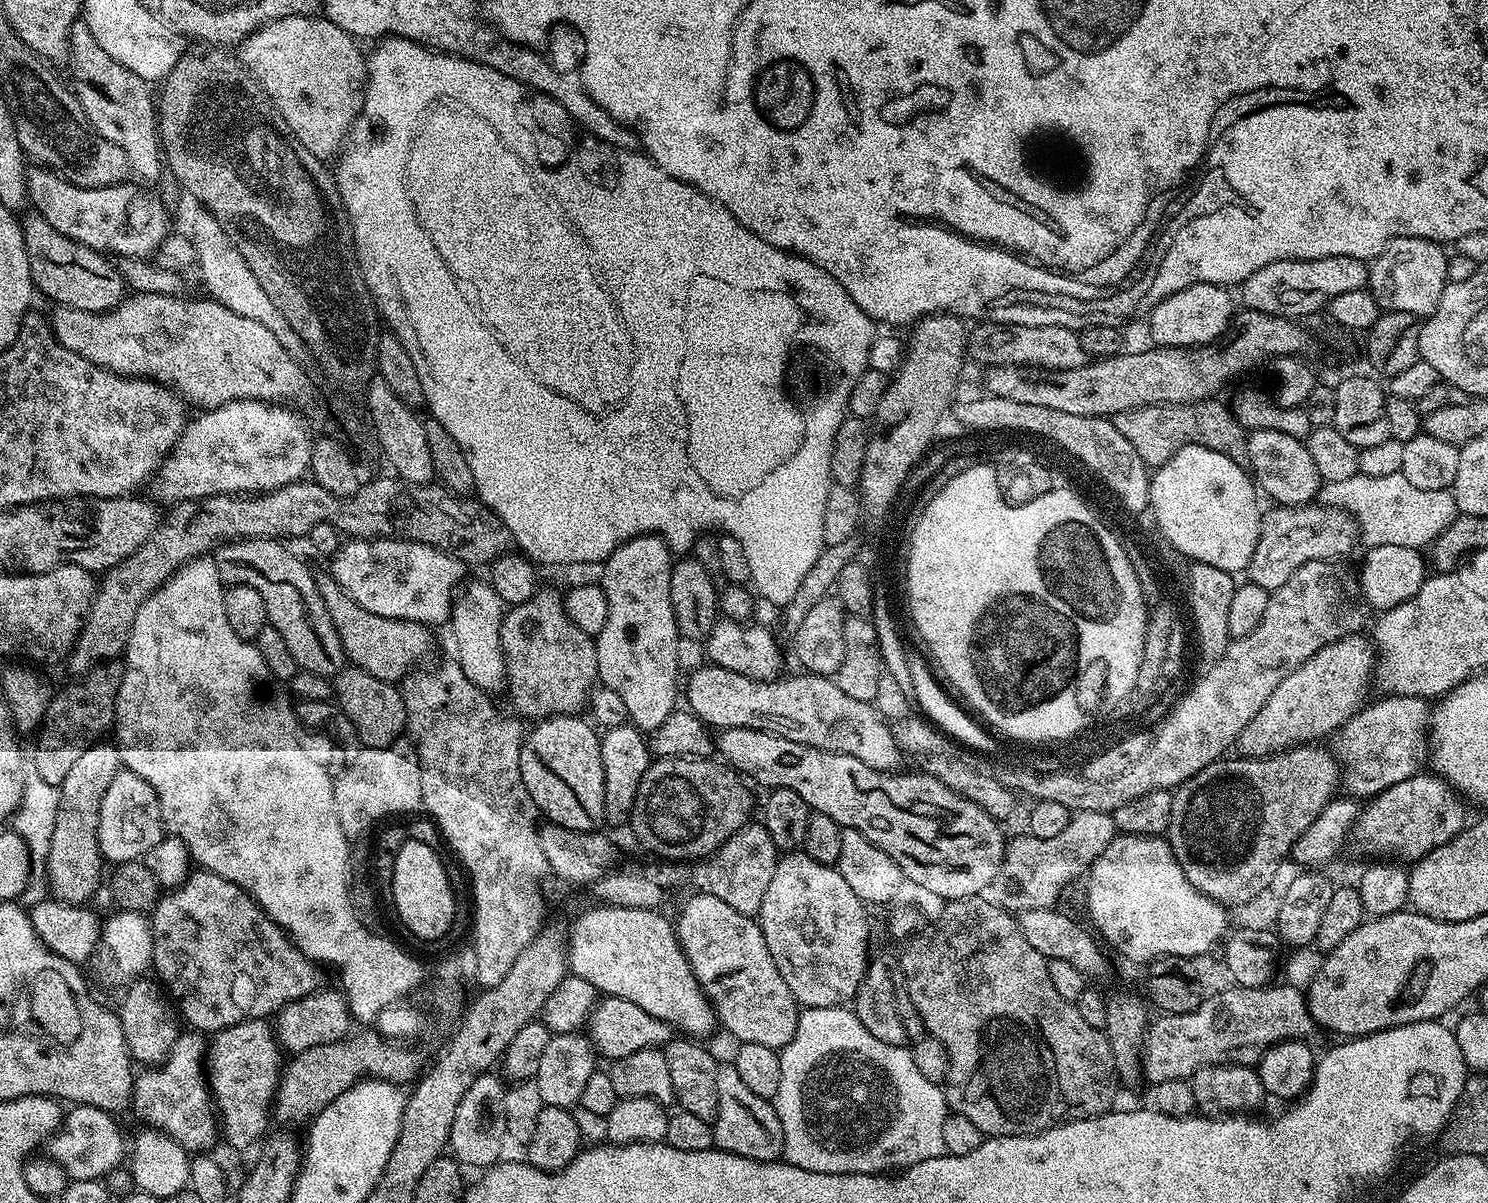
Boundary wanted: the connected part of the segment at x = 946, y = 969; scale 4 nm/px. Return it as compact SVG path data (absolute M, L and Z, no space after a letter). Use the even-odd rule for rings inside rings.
M983 895L967 896L961 900L949 900L943 905L944 909L940 912L940 917L933 922L932 925L921 927L918 934L913 935L911 939L903 945L904 952L899 953L900 965L902 966L902 974L906 982L906 990L910 994L910 1002L914 1002L914 1010L918 1010L920 1020L924 1023L924 1030L927 1035L934 1037L938 1042L942 1042L946 1048L948 1055L948 1079L944 1081L942 1087L944 1089L944 1097L948 1099L951 1111L953 1113L970 1118L970 1122L974 1122L974 1126L978 1126L978 1130L984 1132L985 1137L991 1138L994 1136L1036 1136L1039 1132L1045 1132L1051 1128L1056 1128L1059 1124L1069 1124L1075 1120L1089 1120L1095 1116L1103 1116L1104 1113L1113 1111L1116 1100L1116 1088L1118 1089L1118 1081L1116 1079L1116 1067L1114 1066L1114 1054L1110 1054L1110 1042L1108 1037L1104 1035L1101 1029L1089 1026L1082 1018L1082 1014L1078 1014L1075 1003L1066 998L1062 998L1062 994L1058 994L1058 990L1054 990L1054 985L1050 982L1050 970L1048 962L1042 954L1038 954L1038 950L1034 950L1034 946L1030 946L1030 942L1026 942L1026 938L1022 938L1022 932L1019 928L1017 919L1013 913L1000 907L999 904L991 899L985 898Z

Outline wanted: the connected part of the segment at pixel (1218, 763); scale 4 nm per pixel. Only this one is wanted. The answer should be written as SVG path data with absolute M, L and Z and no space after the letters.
M1313 742L1311 744L1301 744L1299 748L1289 748L1286 752L1277 752L1275 756L1235 758L1236 760L1221 758L1214 761L1210 766L1206 766L1206 770L1202 770L1194 778L1190 778L1187 782L1180 785L1179 788L1175 789L1172 798L1172 809L1170 810L1170 826L1166 833L1166 839L1172 848L1172 853L1178 862L1178 866L1182 866L1182 870L1186 874L1190 886L1194 886L1194 890L1206 894L1212 900L1217 900L1219 904L1233 906L1232 904L1250 903L1255 896L1262 895L1271 886L1272 879L1280 872L1280 863L1284 859L1286 861L1289 859L1292 848L1296 845L1296 839L1304 833L1306 826L1310 826L1310 822L1314 822L1314 818L1318 818L1318 814L1322 814L1324 807L1334 799L1338 789L1341 787L1341 765L1327 747L1324 747L1325 749L1320 747L1324 746Z

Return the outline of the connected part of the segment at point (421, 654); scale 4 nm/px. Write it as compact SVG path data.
M317 575L316 585L322 594L322 602L326 602L326 610L330 610L334 630L338 630L342 650L351 667L366 670L366 674L374 674L374 678L400 682L417 671L423 665L420 663L431 654L433 629L429 625L382 618L370 614L370 610L362 610L362 606L358 606L358 602L354 602L354 598L350 598L350 594L346 594L331 575Z

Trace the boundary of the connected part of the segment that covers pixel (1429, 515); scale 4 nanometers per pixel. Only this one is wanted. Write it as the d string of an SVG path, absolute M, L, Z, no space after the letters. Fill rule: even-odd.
M1401 472L1386 474L1381 478L1370 478L1368 475L1357 473L1354 478L1346 478L1345 481L1321 483L1319 503L1325 508L1340 508L1348 512L1356 520L1357 531L1361 543L1365 547L1374 546L1410 546L1411 548L1423 549L1440 536L1442 530L1448 529L1460 515L1457 500L1451 489L1423 490L1413 486L1407 481Z

